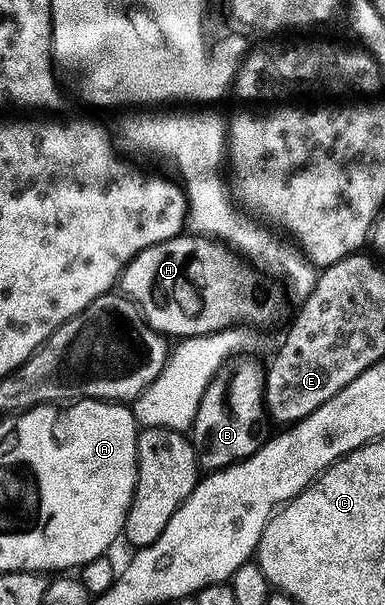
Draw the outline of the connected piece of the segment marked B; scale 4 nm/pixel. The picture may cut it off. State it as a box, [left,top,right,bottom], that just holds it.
[189,354,267,473]

